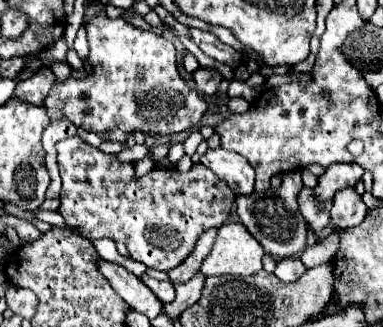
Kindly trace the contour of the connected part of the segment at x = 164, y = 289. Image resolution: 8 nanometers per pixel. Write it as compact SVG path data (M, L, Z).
M141 275L141 281L157 295L161 303L171 303L175 299L175 287L169 281L157 281L149 275Z

